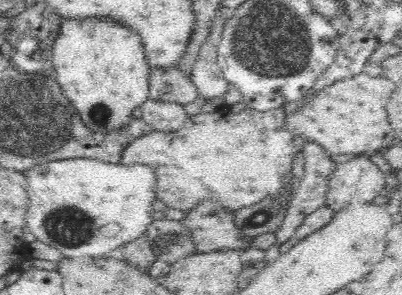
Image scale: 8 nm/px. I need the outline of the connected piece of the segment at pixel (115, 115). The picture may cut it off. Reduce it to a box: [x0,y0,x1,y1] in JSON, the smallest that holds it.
[52,17,150,133]

